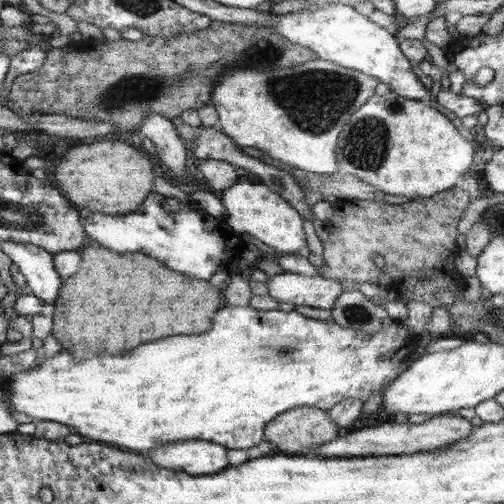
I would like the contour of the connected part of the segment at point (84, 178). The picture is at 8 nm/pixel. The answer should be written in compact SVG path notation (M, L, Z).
M103 140L73 148L61 158L55 176L63 194L79 208L105 214L129 214L141 209L143 201L155 190L155 161L137 143Z

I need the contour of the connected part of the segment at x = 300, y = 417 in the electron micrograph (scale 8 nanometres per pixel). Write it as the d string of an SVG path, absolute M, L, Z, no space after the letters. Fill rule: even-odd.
M305 406L283 413L267 425L266 441L272 448L295 454L303 448L323 446L340 438L341 434L329 411Z

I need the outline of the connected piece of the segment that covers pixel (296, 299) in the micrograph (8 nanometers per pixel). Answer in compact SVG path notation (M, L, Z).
M293 272L273 275L266 280L269 295L279 302L299 306L312 306L333 310L335 302L343 294L343 284L339 281L314 277Z

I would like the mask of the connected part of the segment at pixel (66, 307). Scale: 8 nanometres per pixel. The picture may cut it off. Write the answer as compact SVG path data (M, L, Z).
M89 244L83 249L82 257L79 272L65 280L55 300L52 330L63 349L73 348L79 358L93 358L105 350L127 352L145 342L175 334L209 332L214 314L225 306L225 294L219 286L199 278L187 278L147 254L121 256Z

